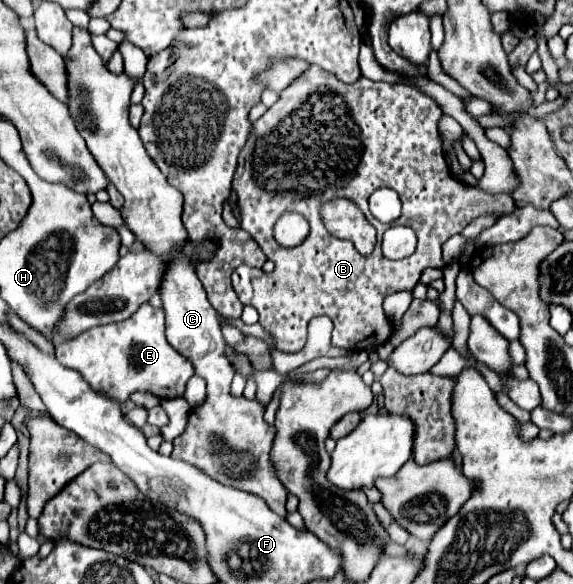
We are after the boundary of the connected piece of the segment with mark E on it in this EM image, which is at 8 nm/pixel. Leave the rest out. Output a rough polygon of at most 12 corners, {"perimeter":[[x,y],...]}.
{"perimeter":[[142,304],[56,348],[100,394],[184,396],[188,358]]}

